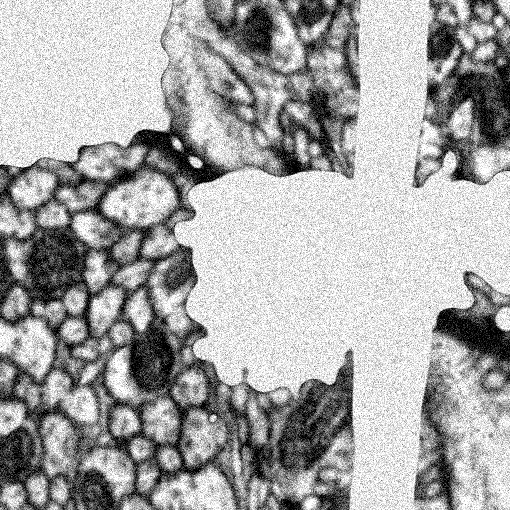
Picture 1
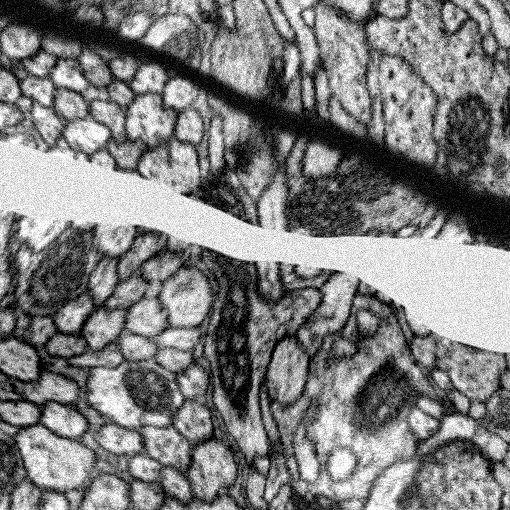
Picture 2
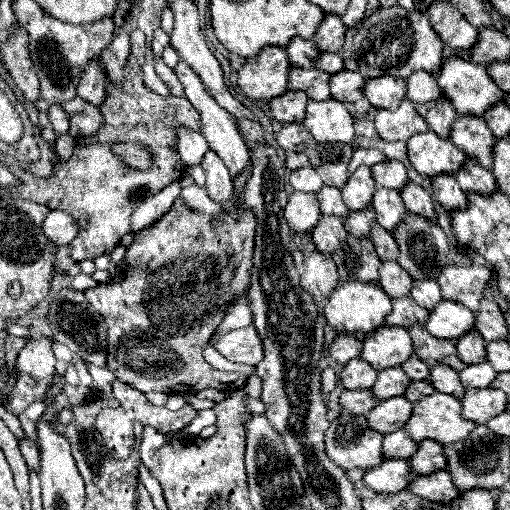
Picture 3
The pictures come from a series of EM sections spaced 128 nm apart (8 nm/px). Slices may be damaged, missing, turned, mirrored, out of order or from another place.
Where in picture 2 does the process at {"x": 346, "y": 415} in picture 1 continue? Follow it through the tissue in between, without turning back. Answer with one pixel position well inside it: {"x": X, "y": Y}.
{"x": 368, "y": 403}

